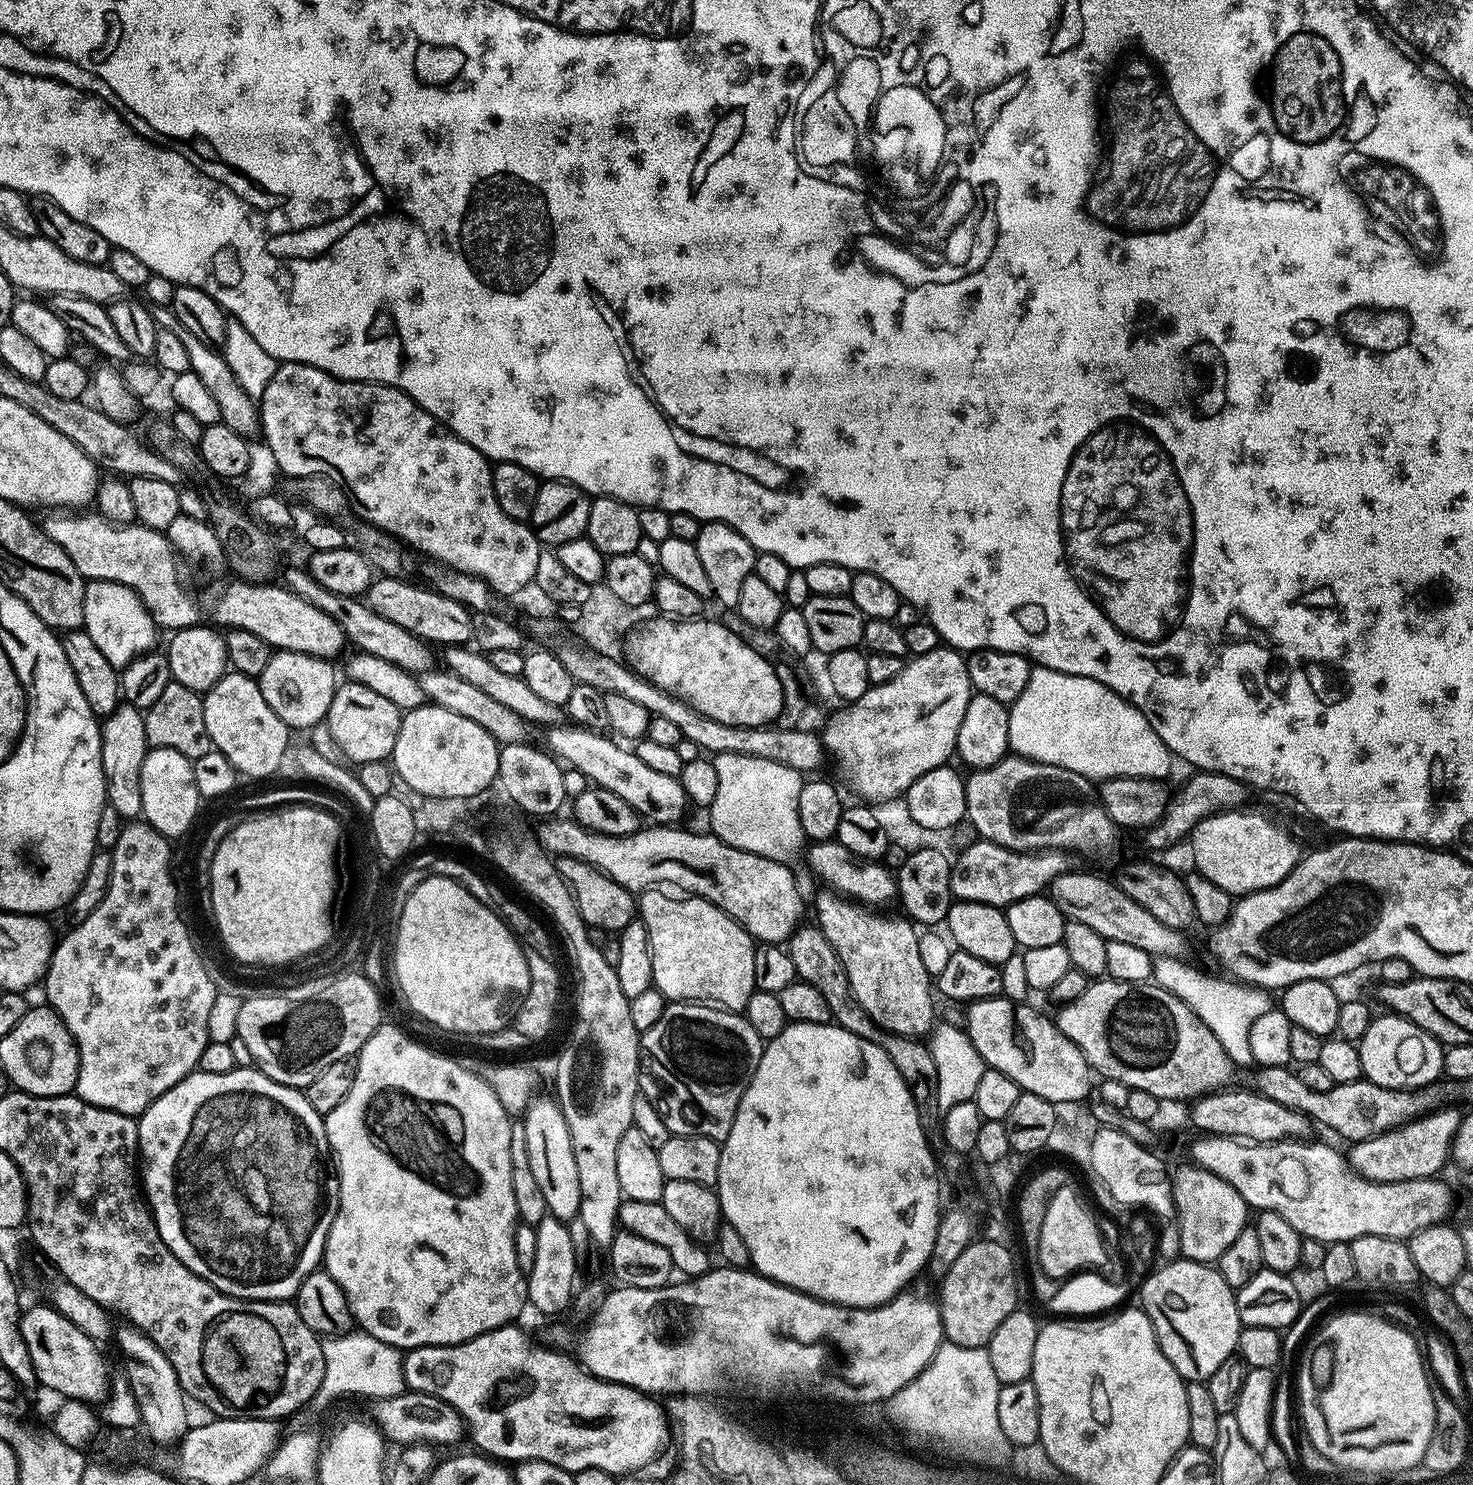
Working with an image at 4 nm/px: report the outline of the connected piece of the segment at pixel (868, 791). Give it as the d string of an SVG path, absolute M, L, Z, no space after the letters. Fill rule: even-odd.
M941 646L930 650L930 654L922 654L921 656L912 656L905 663L902 674L897 674L895 678L890 678L890 682L882 682L881 684L873 684L866 690L866 694L862 694L862 698L851 701L841 712L836 712L828 720L828 725L822 731L822 744L827 753L836 759L840 766L840 772L848 779L848 784L860 796L865 796L865 801L876 802L872 800L892 800L901 797L914 782L918 782L918 778L922 778L922 774L926 774L929 770L935 768L943 768L949 763L948 759L953 759L956 751L956 739L958 738L958 726L962 726L962 717L966 712L966 706L970 704L970 698L974 695L974 689L970 682L970 674L968 673L968 661L965 653L947 646Z

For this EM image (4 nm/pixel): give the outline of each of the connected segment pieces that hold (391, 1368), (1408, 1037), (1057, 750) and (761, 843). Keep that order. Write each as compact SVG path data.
M353 1330L348 1333L337 1333L325 1337L321 1344L323 1346L323 1361L326 1364L323 1382L318 1388L317 1394L312 1399L313 1407L326 1408L342 1394L354 1394L366 1396L369 1400L381 1400L382 1398L396 1397L406 1390L404 1383L404 1361L403 1353L381 1339L374 1338L363 1330Z
M1395 1014L1377 1015L1370 1022L1366 1034L1358 1042L1360 1057L1362 1058L1363 1079L1374 1082L1374 1086L1382 1086L1386 1090L1414 1090L1425 1088L1428 1084L1437 1083L1444 1076L1444 1049L1445 1045L1435 1040L1422 1026L1414 1026L1414 1022L1405 1016Z
M1033 667L1026 690L1008 708L1008 747L1015 755L1062 766L1093 782L1123 776L1167 777L1174 757L1143 714L1110 686L1074 674Z
M717 752L711 757L718 770L718 795L707 808L712 823L711 835L750 854L770 858L779 864L795 865L796 855L806 848L802 822L798 819L798 794L802 794L805 777L782 762L750 754Z

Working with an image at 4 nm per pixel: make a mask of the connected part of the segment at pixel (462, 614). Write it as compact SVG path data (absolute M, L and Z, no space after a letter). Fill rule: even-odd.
M386 575L375 579L366 593L368 607L375 610L382 618L390 618L394 626L402 626L402 630L413 632L416 637L429 645L468 646L473 643L473 613L469 609L431 587L419 588L418 585L410 584L404 579Z

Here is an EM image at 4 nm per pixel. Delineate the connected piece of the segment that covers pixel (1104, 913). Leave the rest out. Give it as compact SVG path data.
M1076 871L1056 876L1048 889L1048 894L1068 920L1082 922L1082 926L1090 926L1090 930L1095 930L1103 940L1127 942L1130 946L1139 946L1141 950L1149 952L1153 958L1185 955L1188 940L1181 929L1166 926L1158 922L1158 918L1154 918L1150 910L1142 910L1138 902L1134 902L1118 887L1115 879L1108 877L1107 880L1096 872Z

